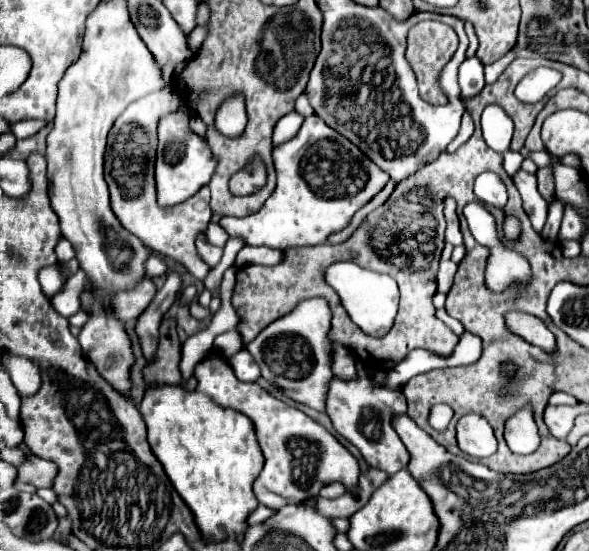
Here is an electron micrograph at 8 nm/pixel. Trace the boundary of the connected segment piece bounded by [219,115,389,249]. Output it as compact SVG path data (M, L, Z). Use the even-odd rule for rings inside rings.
M317 115L307 117L291 141L277 145L272 151L272 160L277 171L277 187L271 199L249 217L219 219L223 229L243 237L247 245L287 249L325 243L331 233L345 229L353 213L371 201L389 181L389 175L361 153L357 145L331 129Z

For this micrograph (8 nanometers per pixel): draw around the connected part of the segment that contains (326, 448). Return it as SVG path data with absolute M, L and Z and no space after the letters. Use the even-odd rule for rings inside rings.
M217 351L197 363L195 377L199 381L199 393L209 395L223 407L245 413L255 423L257 439L265 457L263 471L253 483L253 493L261 505L277 511L289 503L317 497L321 487L335 481L343 483L347 491L355 491L355 483L359 483L359 463L323 425L307 417L303 411L275 399L259 383L239 381L229 363L223 361Z

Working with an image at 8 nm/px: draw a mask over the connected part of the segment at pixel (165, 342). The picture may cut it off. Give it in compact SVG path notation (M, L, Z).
M165 319L161 323L161 341L155 355L155 363L149 363L145 367L145 381L157 381L157 383L183 383L179 361L181 361L181 341L179 335L173 329L173 319Z

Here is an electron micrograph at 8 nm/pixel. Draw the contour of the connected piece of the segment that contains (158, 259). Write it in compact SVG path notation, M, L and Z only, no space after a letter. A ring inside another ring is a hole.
M153 255L147 261L147 277L157 277L157 275L165 275L167 273L167 263L161 255Z

